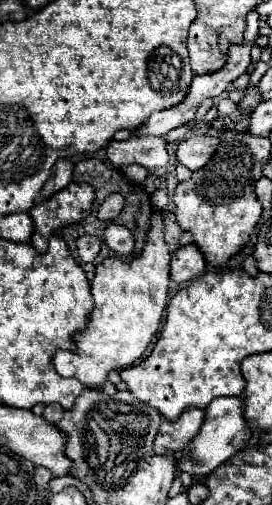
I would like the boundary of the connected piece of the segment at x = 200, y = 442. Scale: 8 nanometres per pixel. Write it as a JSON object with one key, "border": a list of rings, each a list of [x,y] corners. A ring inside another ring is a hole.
{"border":[[[218,397],[206,407],[206,417],[204,417],[204,423],[198,435],[182,451],[182,459],[176,461],[178,471],[188,473],[190,477],[206,477],[218,465],[228,461],[234,453],[244,449],[248,439],[250,439],[250,429],[246,427],[246,421],[242,415],[242,399],[240,397]]]}

